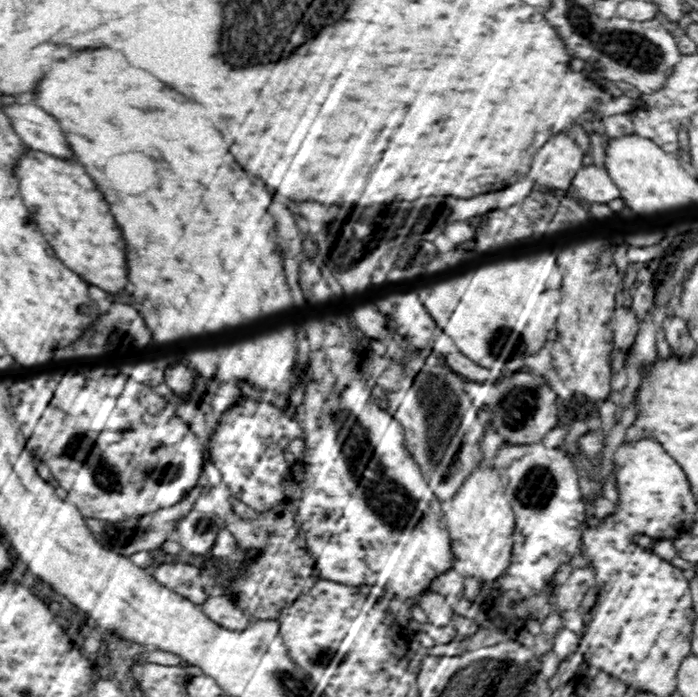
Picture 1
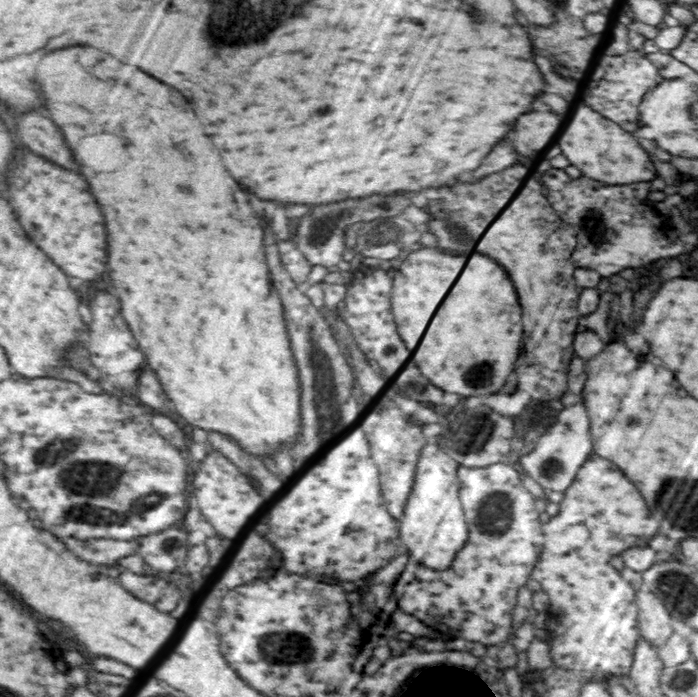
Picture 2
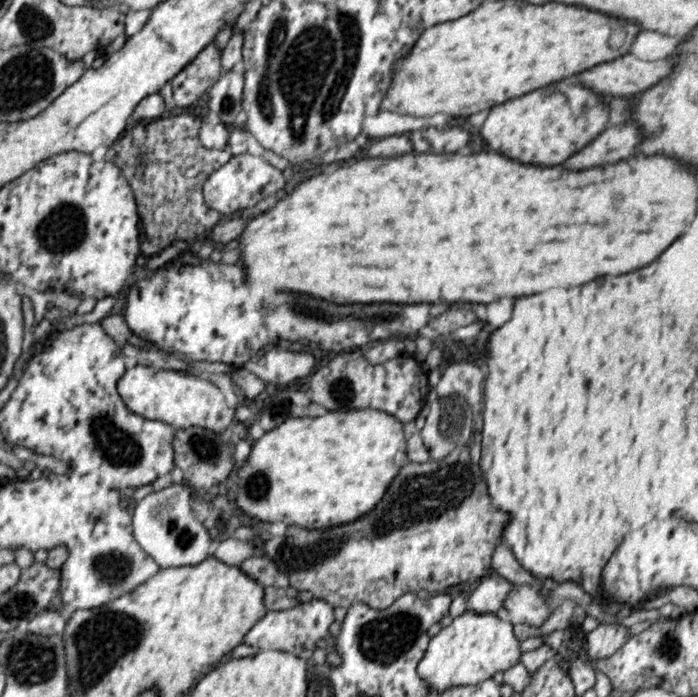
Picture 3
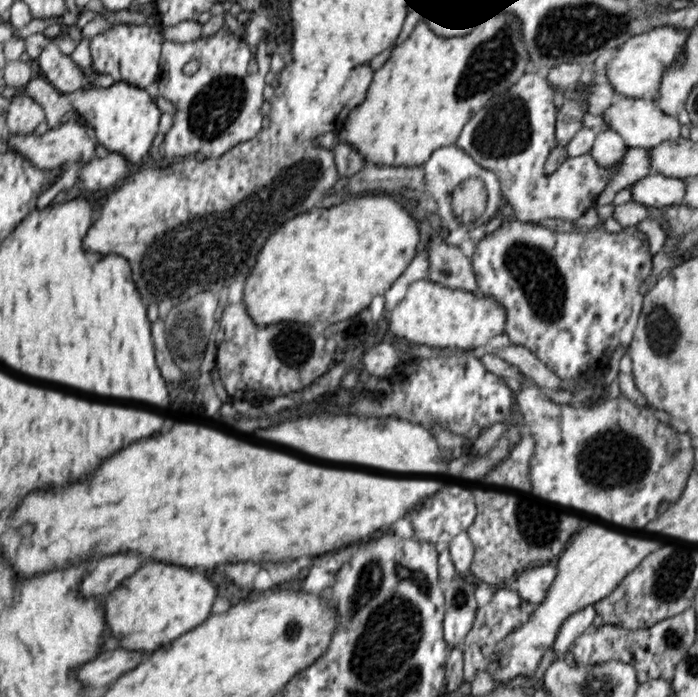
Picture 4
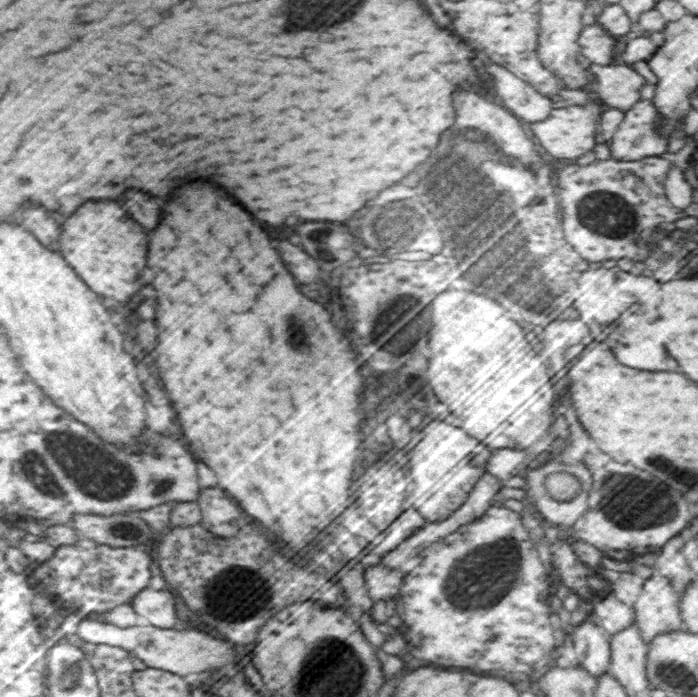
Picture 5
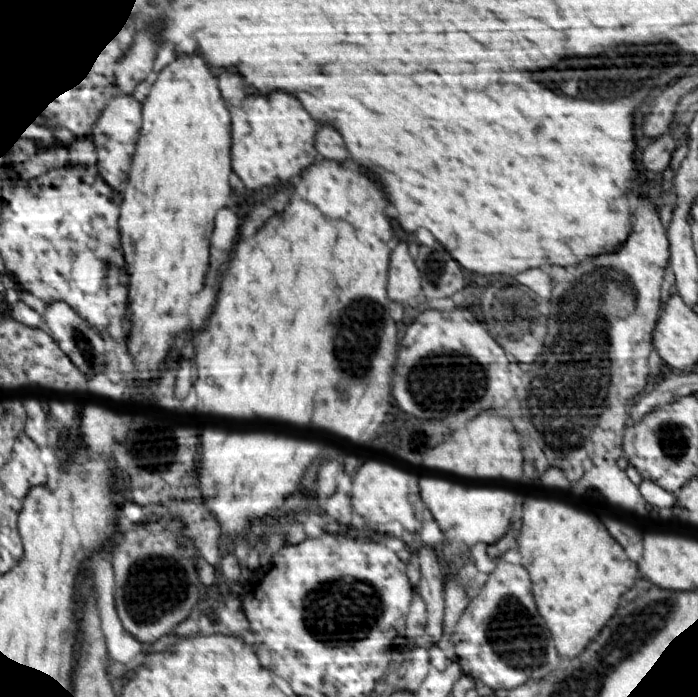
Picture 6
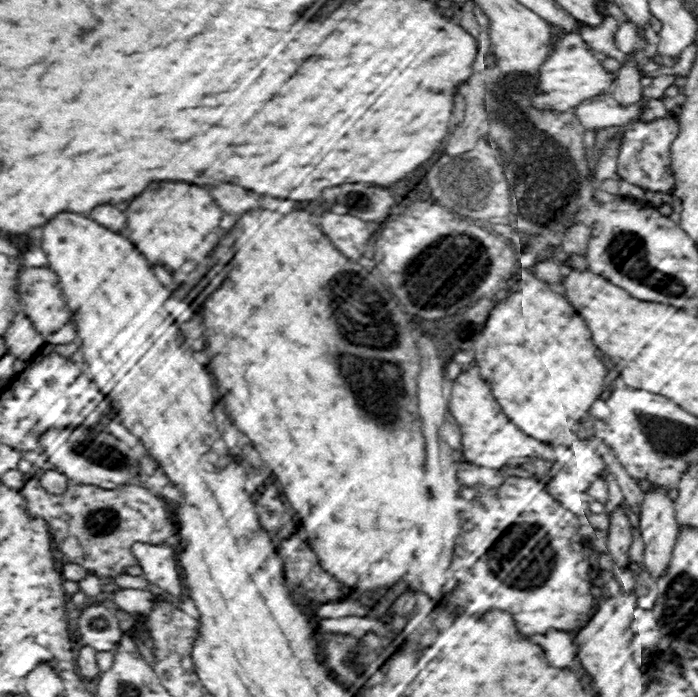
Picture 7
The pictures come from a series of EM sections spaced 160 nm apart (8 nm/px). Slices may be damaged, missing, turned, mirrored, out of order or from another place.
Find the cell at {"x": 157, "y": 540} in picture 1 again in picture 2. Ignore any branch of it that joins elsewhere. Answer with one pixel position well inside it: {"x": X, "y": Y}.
{"x": 104, "y": 552}

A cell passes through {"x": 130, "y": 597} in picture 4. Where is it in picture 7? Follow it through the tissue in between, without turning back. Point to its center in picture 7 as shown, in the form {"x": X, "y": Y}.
{"x": 175, "y": 225}

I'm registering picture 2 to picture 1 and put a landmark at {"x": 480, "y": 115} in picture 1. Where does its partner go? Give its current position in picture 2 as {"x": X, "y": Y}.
{"x": 452, "y": 105}

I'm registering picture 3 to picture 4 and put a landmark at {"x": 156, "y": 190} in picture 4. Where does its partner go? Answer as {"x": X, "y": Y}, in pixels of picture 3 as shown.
{"x": 467, "y": 565}

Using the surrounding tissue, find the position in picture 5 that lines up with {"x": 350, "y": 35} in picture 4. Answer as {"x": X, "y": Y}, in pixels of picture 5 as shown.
{"x": 697, "y": 342}

